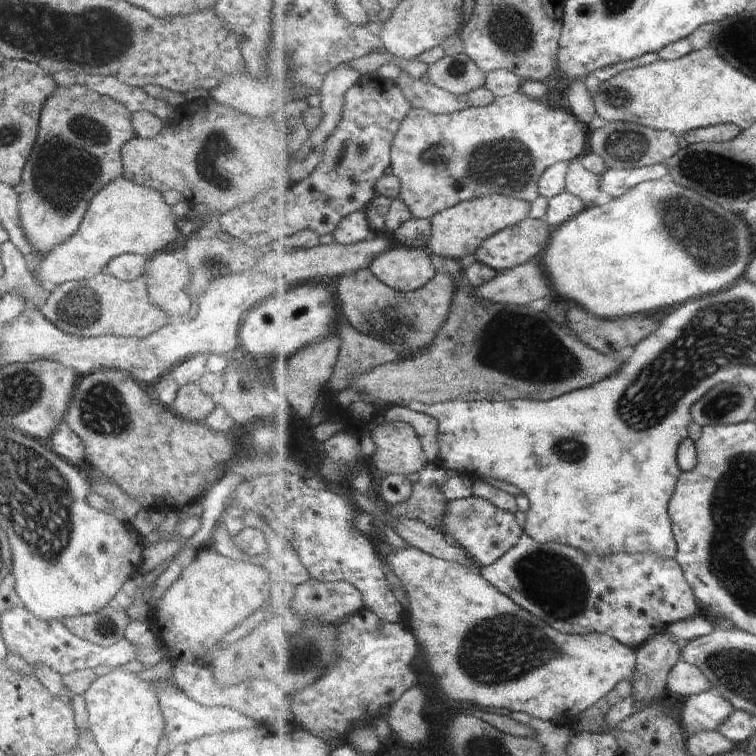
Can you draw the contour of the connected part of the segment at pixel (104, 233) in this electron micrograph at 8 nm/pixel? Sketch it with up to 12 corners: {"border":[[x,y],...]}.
{"border":[[120,176],[35,275],[91,279],[126,253],[177,249],[161,192]]}

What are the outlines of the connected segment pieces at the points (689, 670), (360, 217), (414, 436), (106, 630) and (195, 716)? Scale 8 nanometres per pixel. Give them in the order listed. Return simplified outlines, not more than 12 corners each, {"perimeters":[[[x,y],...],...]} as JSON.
{"perimeters":[[[681,660],[669,678],[670,692],[699,695],[713,688],[698,666]],[[367,211],[348,215],[332,234],[335,242],[353,245],[374,240]],[[406,421],[373,424],[372,456],[389,475],[430,463],[418,431]],[[115,603],[64,617],[76,636],[104,643],[124,638],[126,611]],[[173,676],[148,682],[170,746],[254,726],[228,707],[189,699]]]}

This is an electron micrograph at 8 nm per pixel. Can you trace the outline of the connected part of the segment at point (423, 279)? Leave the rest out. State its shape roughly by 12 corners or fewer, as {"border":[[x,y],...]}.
{"border":[[401,243],[370,268],[403,293],[438,274],[429,249]]}

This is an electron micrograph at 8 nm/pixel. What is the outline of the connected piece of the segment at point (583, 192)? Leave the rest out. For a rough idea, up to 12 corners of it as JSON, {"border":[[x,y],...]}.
{"border":[[571,163],[567,190],[591,206],[603,190],[601,174]]}

